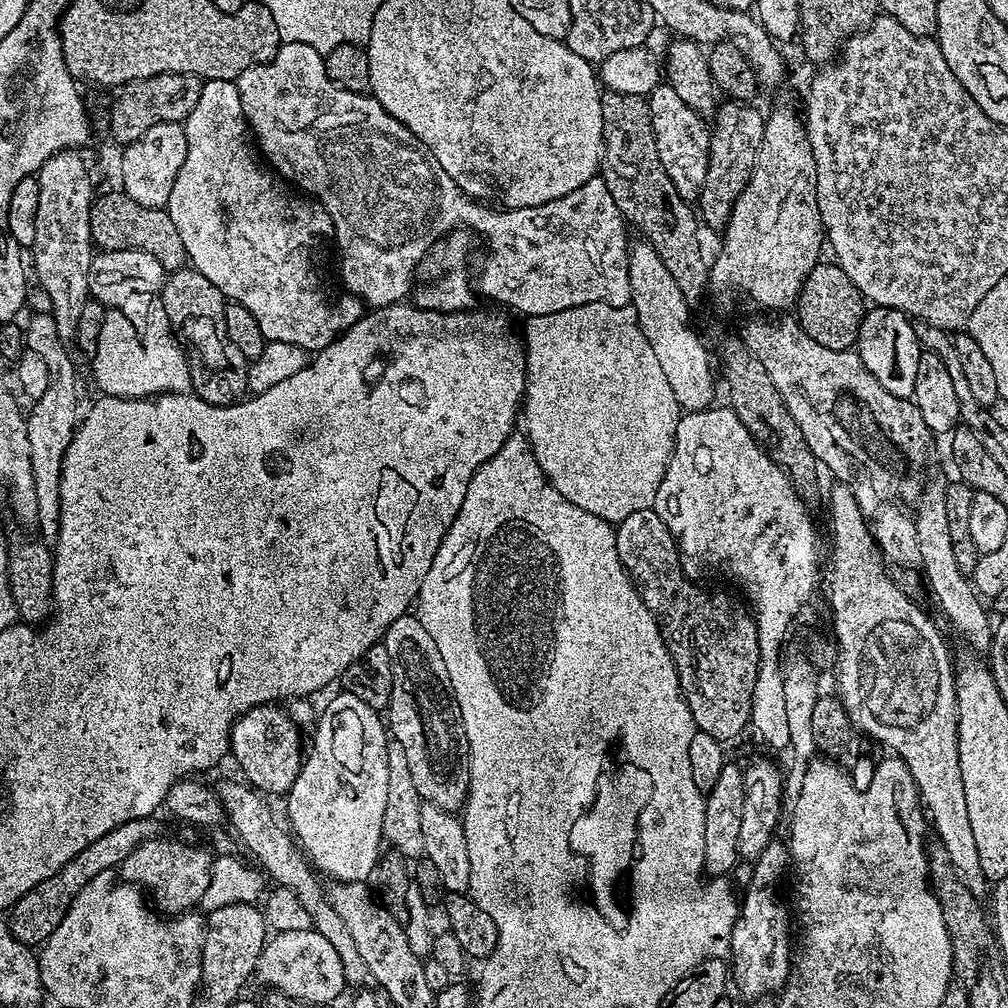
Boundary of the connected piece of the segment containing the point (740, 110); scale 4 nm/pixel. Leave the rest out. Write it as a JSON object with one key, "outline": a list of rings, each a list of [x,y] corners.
{"outline":[[[725,101],[717,105],[714,119],[710,124],[708,137],[708,173],[700,187],[698,208],[710,223],[727,221],[732,215],[732,208],[742,190],[752,176],[752,167],[756,164],[756,152],[762,146],[765,117],[760,116],[756,107],[735,101]]]}

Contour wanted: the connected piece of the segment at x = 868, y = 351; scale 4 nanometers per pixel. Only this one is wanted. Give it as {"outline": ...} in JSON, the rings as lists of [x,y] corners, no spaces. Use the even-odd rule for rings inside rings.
{"outline":[[[869,307],[862,318],[854,350],[862,358],[866,370],[870,370],[890,394],[900,400],[912,400],[922,345],[916,336],[916,324],[909,317],[893,308]]]}

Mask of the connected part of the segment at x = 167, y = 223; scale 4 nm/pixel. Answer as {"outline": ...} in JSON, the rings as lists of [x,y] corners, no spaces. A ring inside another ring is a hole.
{"outline":[[[123,190],[115,191],[108,192],[105,196],[95,197],[90,214],[93,245],[105,252],[138,250],[146,254],[154,254],[154,258],[162,262],[164,271],[168,274],[185,267],[189,263],[186,246],[182,246],[182,234],[178,234],[178,226],[174,226],[167,210],[141,206]]]}

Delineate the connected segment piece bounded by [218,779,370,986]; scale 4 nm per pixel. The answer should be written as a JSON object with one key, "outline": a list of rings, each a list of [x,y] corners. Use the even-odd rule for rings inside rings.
{"outline":[[[228,780],[220,790],[218,789],[219,807],[222,809],[223,815],[228,815],[233,830],[240,835],[241,842],[252,851],[253,858],[261,865],[256,864],[266,873],[267,879],[273,885],[289,888],[294,890],[294,894],[298,894],[298,902],[302,902],[306,914],[310,914],[315,932],[322,934],[322,938],[326,938],[326,942],[330,942],[330,946],[334,946],[334,950],[338,950],[338,958],[342,958],[345,981],[349,985],[367,985],[364,983],[369,983],[370,975],[366,963],[358,954],[354,939],[351,938],[345,923],[331,905],[325,889],[320,889],[320,884],[316,881],[317,875],[294,841],[291,831],[275,824],[268,809],[268,801],[263,795],[260,795],[247,783],[237,780]]]}

